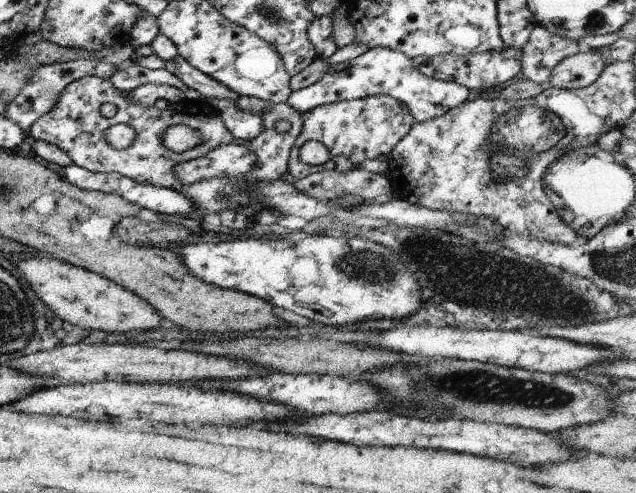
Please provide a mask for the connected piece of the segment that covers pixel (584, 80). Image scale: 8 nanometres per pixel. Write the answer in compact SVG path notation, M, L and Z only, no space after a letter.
M596 49L583 51L560 61L551 71L545 89L556 87L566 90L581 89L591 85L605 69L605 59Z

